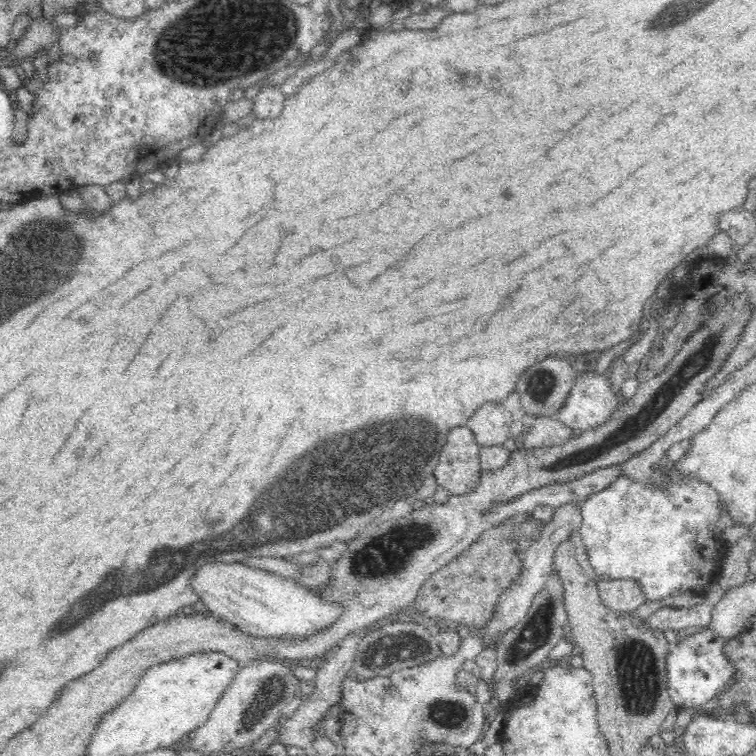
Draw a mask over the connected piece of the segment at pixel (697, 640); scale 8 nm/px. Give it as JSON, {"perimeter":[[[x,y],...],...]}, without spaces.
{"perimeter":[[[710,626],[703,632],[688,635],[676,644],[672,643],[666,660],[666,675],[668,675],[668,693],[672,701],[679,707],[692,708],[710,702],[732,679],[736,667],[724,655],[726,638],[718,635]]]}

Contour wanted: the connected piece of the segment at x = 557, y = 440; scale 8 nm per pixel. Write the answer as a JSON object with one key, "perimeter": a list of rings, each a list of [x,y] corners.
{"perimeter":[[[538,417],[526,428],[518,445],[524,449],[561,445],[574,437],[574,429],[554,417]]]}

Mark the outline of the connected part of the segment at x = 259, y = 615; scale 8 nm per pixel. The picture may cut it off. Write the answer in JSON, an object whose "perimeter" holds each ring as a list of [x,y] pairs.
{"perimeter":[[[221,561],[204,564],[192,578],[192,589],[214,616],[254,637],[307,637],[332,626],[344,609],[316,595],[312,587],[270,574],[258,566]]]}

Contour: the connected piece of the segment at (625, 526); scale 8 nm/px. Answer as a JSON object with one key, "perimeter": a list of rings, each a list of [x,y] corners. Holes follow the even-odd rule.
{"perimeter":[[[673,462],[664,468],[654,465],[650,484],[634,482],[620,474],[614,482],[581,504],[580,536],[596,575],[610,580],[638,582],[646,594],[646,601],[660,602],[679,589],[683,593],[705,596],[710,584],[718,582],[722,574],[723,557],[728,553],[720,535],[723,530],[716,532],[714,526],[721,508],[718,493],[709,484],[693,478],[679,478],[673,474],[674,471]],[[666,468],[670,468],[669,473],[663,475]],[[662,480],[666,482],[665,488],[660,488]]]}

